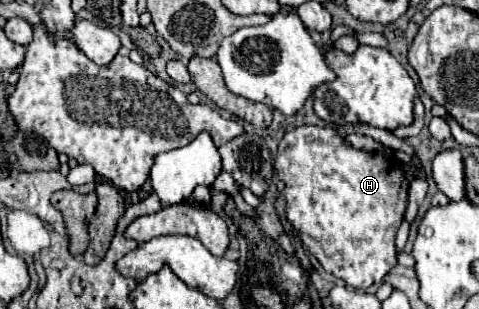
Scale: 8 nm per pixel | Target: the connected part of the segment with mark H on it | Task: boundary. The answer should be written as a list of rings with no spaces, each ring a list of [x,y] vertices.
[[[303,125],[285,133],[275,171],[285,183],[287,219],[323,269],[355,289],[383,281],[397,265],[395,235],[409,189],[397,159],[347,147],[333,127]]]

